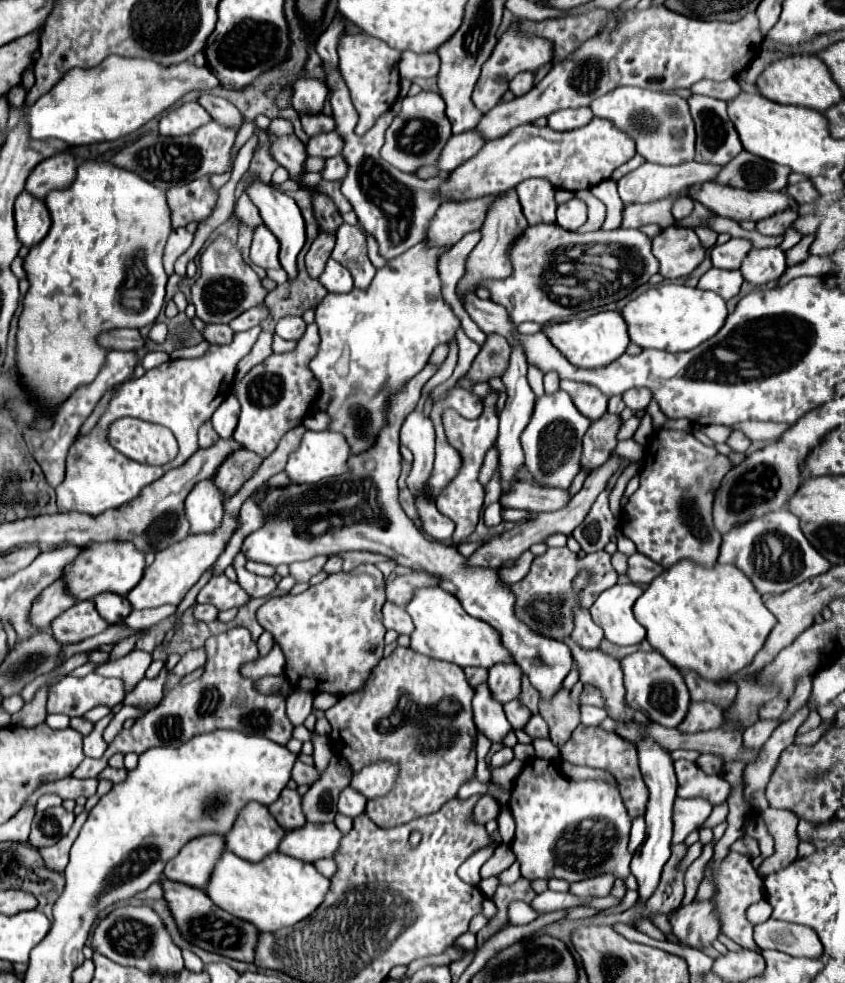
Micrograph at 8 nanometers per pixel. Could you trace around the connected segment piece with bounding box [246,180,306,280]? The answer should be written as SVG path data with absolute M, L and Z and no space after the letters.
M250 180L248 188L246 188L248 196L252 198L252 202L258 206L260 216L264 220L264 224L276 234L276 238L280 240L280 264L286 270L290 280L296 280L298 276L298 268L296 268L296 258L306 242L306 232L304 232L304 218L300 214L298 204L284 192L278 192L274 188L270 188L268 184L262 184L260 180Z

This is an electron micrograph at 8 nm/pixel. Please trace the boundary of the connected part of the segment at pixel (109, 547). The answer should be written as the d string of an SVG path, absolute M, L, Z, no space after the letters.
M102 542L90 546L82 558L76 558L72 562L74 570L70 570L70 578L66 578L66 586L70 594L74 594L76 600L92 600L96 594L102 592L114 592L120 596L126 596L140 580L146 568L146 554L140 552L132 542Z

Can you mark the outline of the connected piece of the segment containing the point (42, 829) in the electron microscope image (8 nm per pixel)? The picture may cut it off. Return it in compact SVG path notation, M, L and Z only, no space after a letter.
M62 806L38 812L32 820L32 832L28 842L32 842L36 848L54 846L62 836L68 834L72 822L74 822L74 812L68 812Z

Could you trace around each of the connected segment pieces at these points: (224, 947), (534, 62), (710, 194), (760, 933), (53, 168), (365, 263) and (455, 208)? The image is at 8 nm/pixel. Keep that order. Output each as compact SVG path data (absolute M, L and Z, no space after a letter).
M162 880L162 886L164 886L164 898L168 900L170 910L178 922L178 928L188 942L204 950L234 958L234 960L254 962L254 952L258 946L260 930L252 922L240 920L228 914L226 910L218 908L204 890L198 890L194 886L186 886L180 882L170 882L170 880Z
M508 28L508 32L502 34L502 38L498 40L488 62L482 66L482 74L472 92L472 102L478 106L478 110L488 112L490 108L494 108L500 102L500 98L506 92L508 82L510 82L510 78L514 78L514 74L524 72L524 70L536 70L538 66L542 66L550 60L552 60L550 42L546 42L544 38L524 38L516 32L516 28Z
M716 182L694 184L694 194L690 198L698 198L698 202L706 202L710 210L718 210L718 216L740 220L764 220L782 210L798 206L794 198L790 198L784 190L780 192L748 192L734 190L730 186L718 186Z
M766 920L754 926L754 940L762 950L780 950L790 956L822 956L824 948L818 934L802 924Z
M56 154L48 160L42 160L26 180L26 192L42 200L50 190L64 188L74 180L76 160L70 154Z
M346 222L340 224L332 258L350 270L356 288L366 288L376 274L374 266L368 260L366 234L360 226L350 226Z
M484 196L466 202L446 202L438 208L436 216L426 228L428 246L452 246L464 234L480 230L486 210L494 198Z

